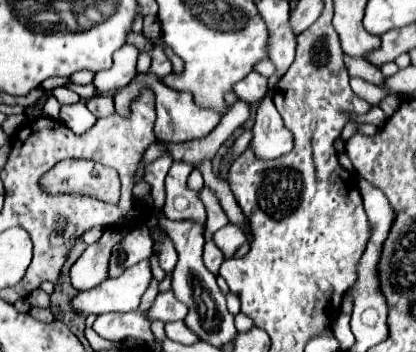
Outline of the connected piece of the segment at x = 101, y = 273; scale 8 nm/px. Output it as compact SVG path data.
M106 229L98 244L88 246L86 252L70 268L70 280L76 290L92 290L102 280L108 278L108 258L115 241L119 241L120 231Z

